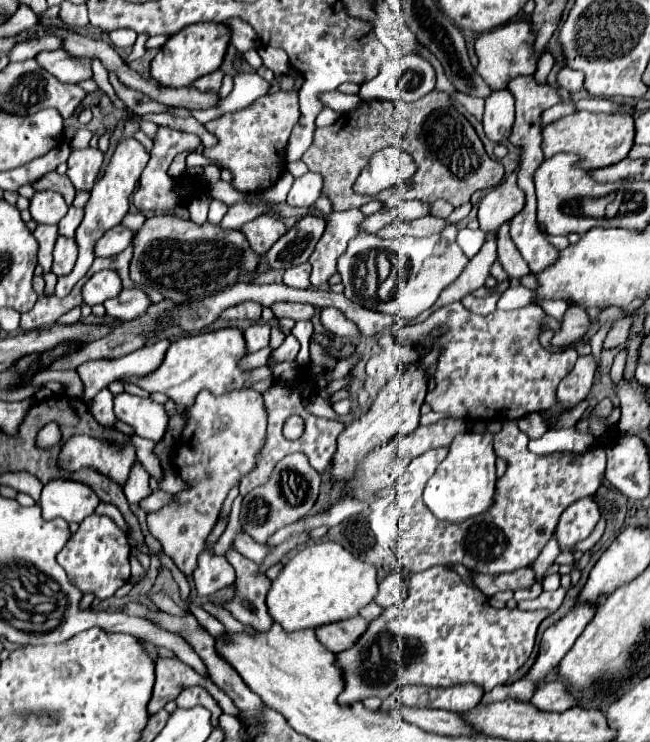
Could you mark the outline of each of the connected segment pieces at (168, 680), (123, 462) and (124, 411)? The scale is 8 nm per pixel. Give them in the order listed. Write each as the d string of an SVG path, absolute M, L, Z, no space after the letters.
M159 657L157 659L157 681L155 681L153 697L151 697L151 703L149 703L149 715L163 709L163 705L167 701L175 699L179 695L179 691L183 687L189 687L189 685L205 687L215 697L215 701L219 703L219 707L225 713L237 715L233 701L217 685L213 685L205 677L199 677L191 667L181 663L181 659L177 659L177 657Z
M87 435L71 437L63 445L59 455L59 465L63 469L77 471L81 467L95 467L97 471L111 475L111 479L115 479L119 485L127 481L133 461L135 461L133 445L127 445L125 449L117 449L113 445L101 443Z
M129 393L115 395L115 415L119 421L131 425L139 437L159 443L167 429L167 413L163 405Z

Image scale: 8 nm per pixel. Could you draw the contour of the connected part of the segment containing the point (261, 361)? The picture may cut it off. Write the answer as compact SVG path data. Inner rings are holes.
M265 347L265 349L257 351L257 353L251 353L251 355L247 357L247 361L245 361L245 363L247 363L249 367L251 367L251 363L253 363L253 365L265 365L271 353L273 353L273 349L271 349L271 347Z

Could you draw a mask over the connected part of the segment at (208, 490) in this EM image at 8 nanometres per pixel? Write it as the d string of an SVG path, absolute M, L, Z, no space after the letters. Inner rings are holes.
M239 389L227 395L211 395L209 391L201 391L191 407L185 409L185 429L181 433L181 449L173 449L171 455L171 467L181 475L181 479L187 483L185 491L179 491L173 495L171 503L161 507L161 511L147 513L147 525L151 535L155 535L165 555L173 559L173 563L183 571L185 575L191 575L197 567L197 557L205 549L205 539L213 531L221 505L231 491L253 467L257 467L257 455L261 453L261 447L265 445L265 431L267 431L267 411L263 403L263 395L253 389Z

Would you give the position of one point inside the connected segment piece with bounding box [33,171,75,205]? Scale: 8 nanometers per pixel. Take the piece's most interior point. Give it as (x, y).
(60, 183)

